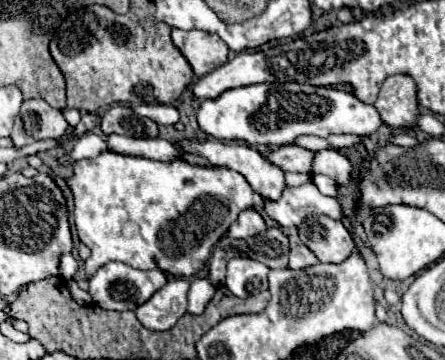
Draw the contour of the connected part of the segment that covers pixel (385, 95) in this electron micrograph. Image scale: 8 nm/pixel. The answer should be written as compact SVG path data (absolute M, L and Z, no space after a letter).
M409 75L387 77L373 107L389 129L411 129L419 121L417 83Z

